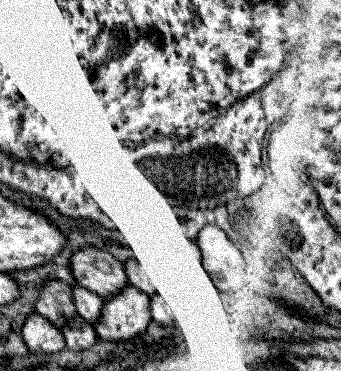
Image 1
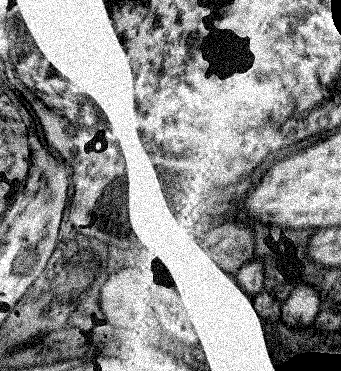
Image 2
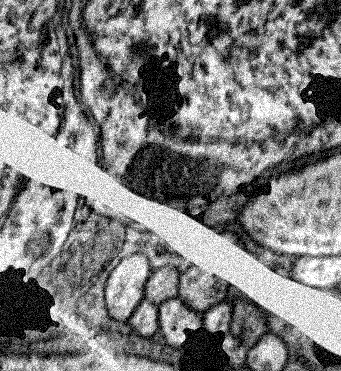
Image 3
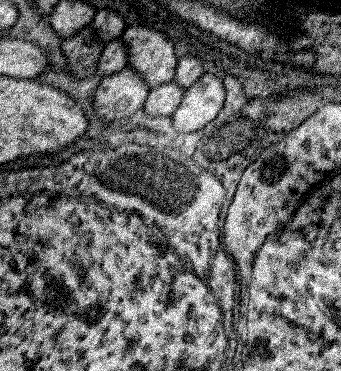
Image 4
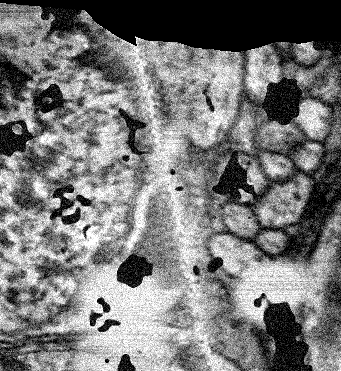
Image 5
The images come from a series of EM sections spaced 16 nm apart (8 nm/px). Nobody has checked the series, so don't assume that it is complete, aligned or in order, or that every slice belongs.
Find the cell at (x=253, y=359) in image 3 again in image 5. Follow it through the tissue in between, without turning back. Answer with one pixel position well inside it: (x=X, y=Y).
(x=313, y=116)

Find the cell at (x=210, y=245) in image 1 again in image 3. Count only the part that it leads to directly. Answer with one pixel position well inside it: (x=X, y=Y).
(x=127, y=287)

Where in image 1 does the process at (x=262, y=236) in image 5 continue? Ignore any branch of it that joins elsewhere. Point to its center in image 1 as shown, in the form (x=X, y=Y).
(x=161, y=310)

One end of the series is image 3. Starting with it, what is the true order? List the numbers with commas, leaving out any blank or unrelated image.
3, 2, 5, 4, 1

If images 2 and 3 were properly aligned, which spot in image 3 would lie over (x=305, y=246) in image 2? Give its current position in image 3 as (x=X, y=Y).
(x=291, y=269)

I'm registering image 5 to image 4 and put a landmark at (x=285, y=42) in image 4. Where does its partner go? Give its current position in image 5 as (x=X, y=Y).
(x=311, y=333)

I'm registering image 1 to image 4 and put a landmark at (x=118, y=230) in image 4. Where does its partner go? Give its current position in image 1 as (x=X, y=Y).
(x=166, y=118)

